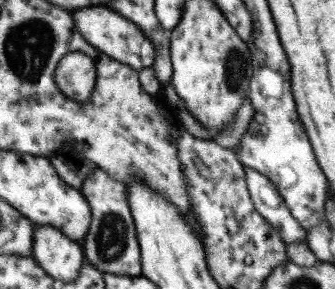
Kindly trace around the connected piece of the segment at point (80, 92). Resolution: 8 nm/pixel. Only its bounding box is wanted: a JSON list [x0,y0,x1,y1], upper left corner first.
[53,53,95,103]

